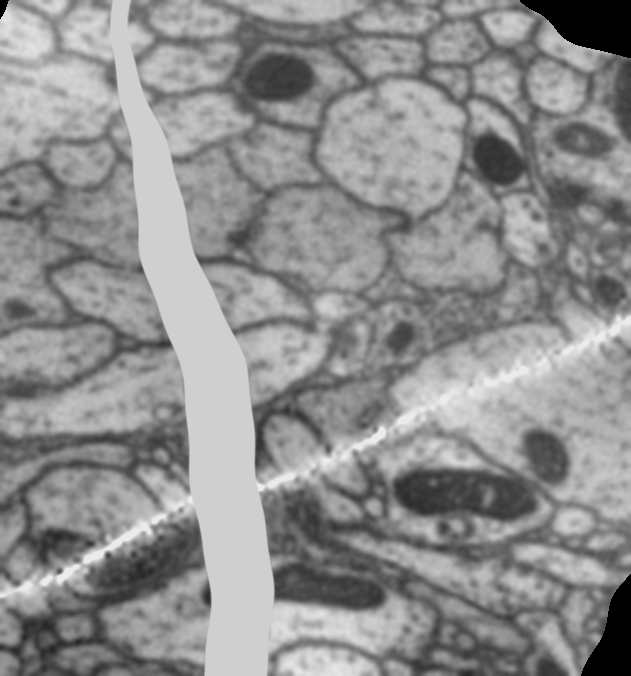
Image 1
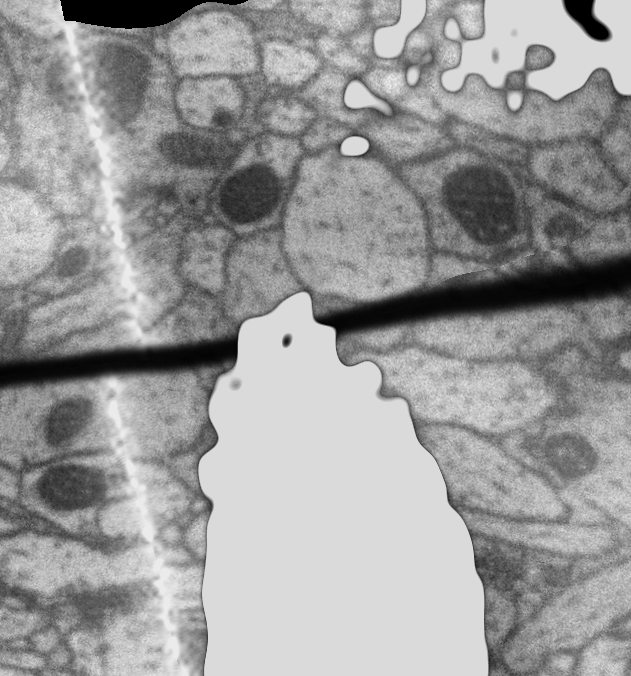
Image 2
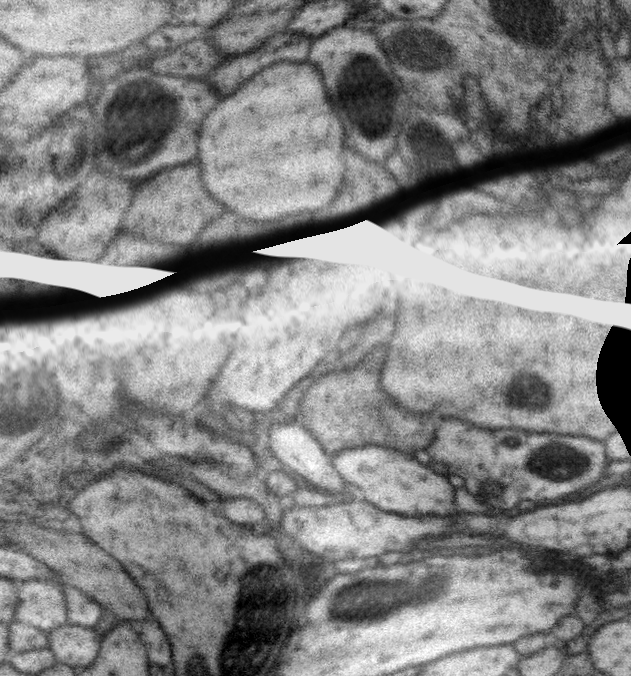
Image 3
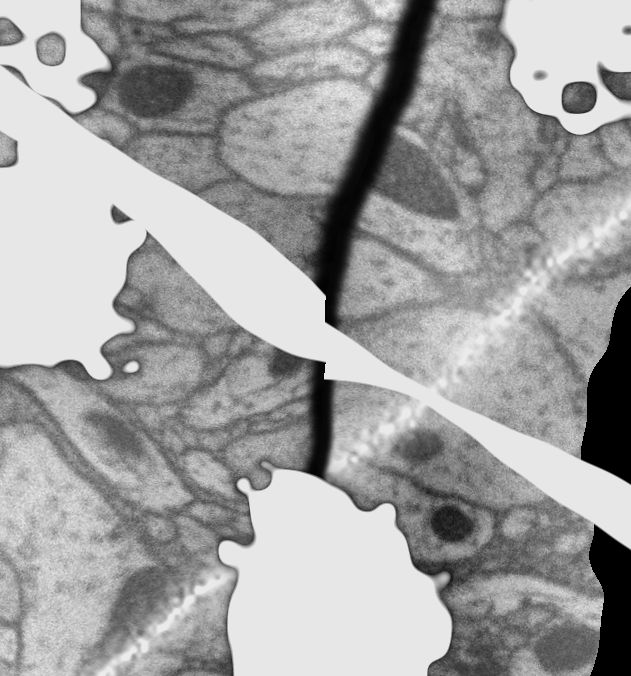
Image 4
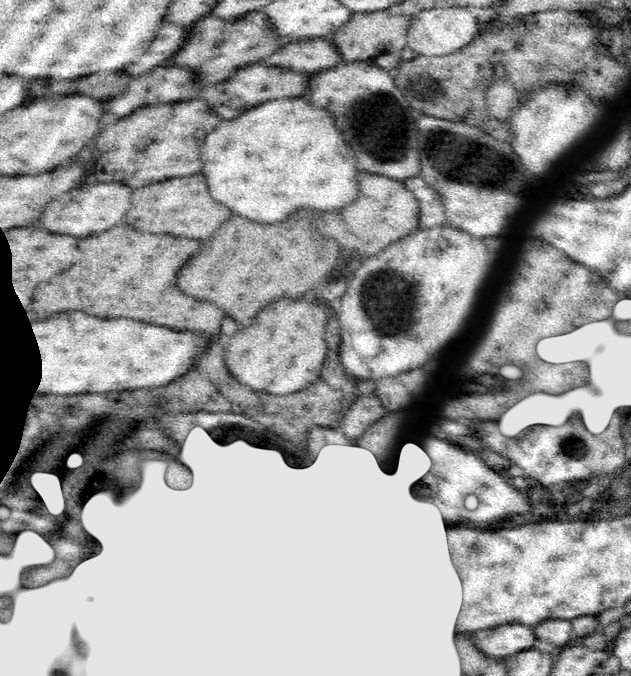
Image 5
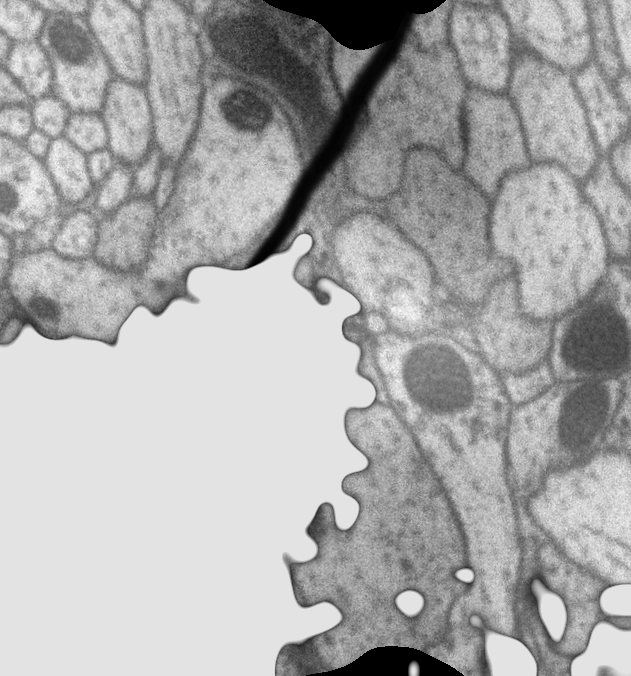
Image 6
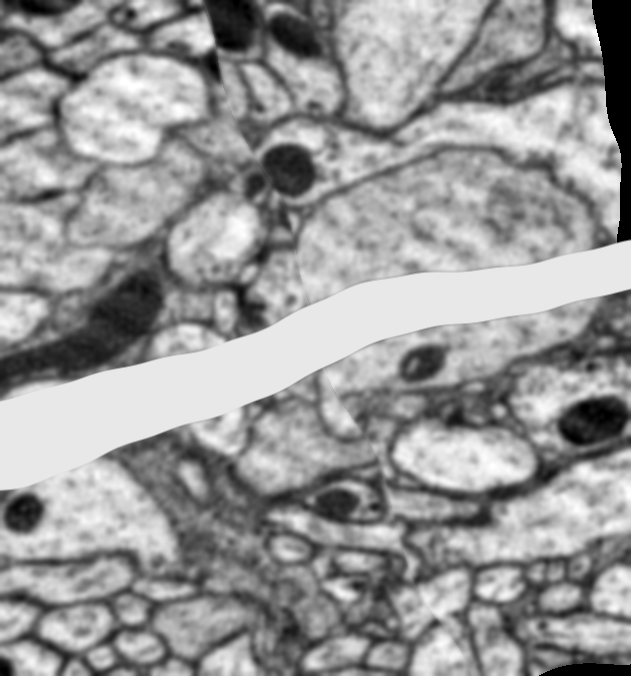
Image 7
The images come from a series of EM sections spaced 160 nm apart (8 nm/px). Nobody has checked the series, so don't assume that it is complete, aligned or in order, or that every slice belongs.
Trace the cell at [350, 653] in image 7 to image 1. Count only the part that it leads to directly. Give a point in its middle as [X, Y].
[75, 628]

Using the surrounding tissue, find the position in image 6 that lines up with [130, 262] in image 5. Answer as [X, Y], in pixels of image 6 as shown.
[430, 113]

